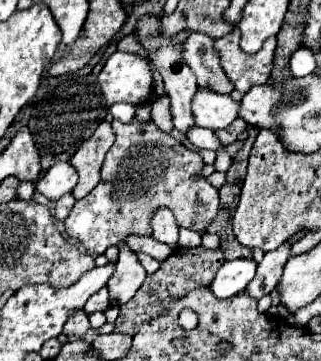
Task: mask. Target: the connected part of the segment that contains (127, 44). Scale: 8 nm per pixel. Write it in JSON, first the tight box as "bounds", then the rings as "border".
{"bounds":[117,34,148,57],"border":[[[130,34],[124,37],[118,44],[117,50],[121,52],[133,52],[137,54],[141,54],[141,56],[147,57],[148,54],[146,50],[143,48],[141,42],[139,42],[139,38],[134,34]]]}

